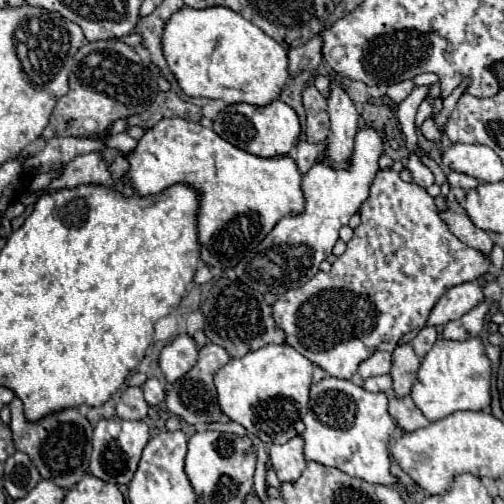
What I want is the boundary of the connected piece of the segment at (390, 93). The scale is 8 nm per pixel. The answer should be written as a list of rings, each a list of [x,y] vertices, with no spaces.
[[[403,81],[403,83],[395,83],[391,87],[387,87],[387,97],[393,101],[393,103],[401,103],[411,91],[413,91],[413,81]]]

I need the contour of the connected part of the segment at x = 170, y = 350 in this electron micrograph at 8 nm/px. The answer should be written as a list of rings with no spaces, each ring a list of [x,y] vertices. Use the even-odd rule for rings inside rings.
[[[181,333],[167,343],[159,355],[159,367],[169,383],[181,379],[197,361],[197,343],[191,335]]]

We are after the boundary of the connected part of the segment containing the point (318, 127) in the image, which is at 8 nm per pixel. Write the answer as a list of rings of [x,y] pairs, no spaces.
[[[315,85],[305,87],[303,105],[307,113],[307,143],[323,143],[329,135],[329,115],[327,115],[327,99],[317,91]]]

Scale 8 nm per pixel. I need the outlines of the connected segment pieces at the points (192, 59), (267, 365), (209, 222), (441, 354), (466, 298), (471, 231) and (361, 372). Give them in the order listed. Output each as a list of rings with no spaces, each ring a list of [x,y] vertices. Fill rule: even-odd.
[[[209,7],[209,9],[181,9],[171,15],[163,31],[163,53],[175,73],[179,87],[189,97],[207,97],[221,99],[225,103],[249,103],[255,107],[267,107],[267,103],[279,99],[287,73],[287,49],[281,47],[275,39],[255,27],[251,21],[243,19],[239,13],[229,7]]]
[[[287,343],[267,345],[257,351],[249,351],[239,359],[229,359],[229,363],[215,373],[221,411],[231,421],[243,425],[249,435],[259,437],[265,445],[287,443],[305,431],[303,415],[307,413],[311,383],[311,361]]]
[[[179,117],[161,119],[155,127],[143,133],[143,137],[137,141],[137,147],[131,153],[127,153],[127,161],[129,169],[123,175],[123,179],[141,197],[159,195],[161,191],[177,183],[185,183],[197,191],[197,239],[201,247],[201,261],[217,273],[235,267],[251,249],[255,249],[265,239],[265,235],[277,225],[281,217],[299,215],[305,207],[301,191],[301,173],[297,171],[297,165],[289,155],[273,159],[255,157],[223,141],[213,129],[201,127],[197,121],[187,121]]]
[[[479,337],[467,341],[439,339],[421,361],[411,389],[411,399],[429,421],[439,421],[455,411],[489,411],[489,375],[491,363]]]
[[[461,283],[457,287],[451,287],[433,307],[427,325],[437,327],[453,319],[459,319],[481,301],[483,301],[483,291],[475,283]]]
[[[445,209],[445,211],[439,211],[439,213],[441,213],[441,219],[447,223],[449,231],[451,231],[459,241],[463,241],[465,245],[469,245],[469,247],[473,247],[473,249],[479,249],[479,251],[483,251],[483,253],[487,253],[487,255],[491,253],[493,243],[491,243],[489,235],[487,235],[485,231],[477,229],[467,215],[461,215],[461,213],[453,211],[453,209]]]
[[[375,351],[375,355],[371,355],[369,359],[365,359],[359,369],[357,369],[357,377],[359,379],[369,379],[375,375],[385,375],[391,371],[391,353],[387,351]]]

